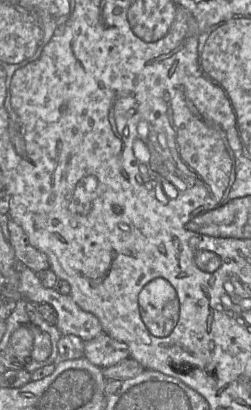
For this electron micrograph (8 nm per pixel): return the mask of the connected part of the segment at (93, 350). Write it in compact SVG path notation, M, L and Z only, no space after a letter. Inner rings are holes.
M104 332L96 338L84 342L84 357L92 364L106 368L130 357L128 346Z

